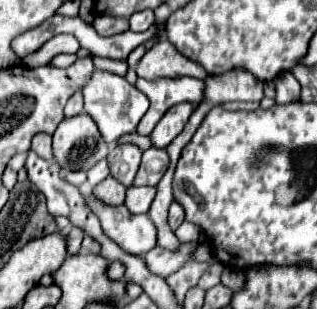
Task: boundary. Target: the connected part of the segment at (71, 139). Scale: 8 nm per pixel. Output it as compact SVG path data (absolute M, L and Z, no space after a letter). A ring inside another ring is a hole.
M80 113L70 119L62 119L58 129L54 131L52 141L52 157L64 169L74 169L76 163L76 147L80 143L80 169L88 171L100 159L108 155L108 145L100 137L96 123Z

